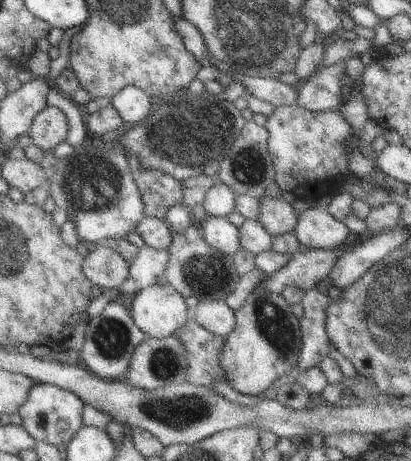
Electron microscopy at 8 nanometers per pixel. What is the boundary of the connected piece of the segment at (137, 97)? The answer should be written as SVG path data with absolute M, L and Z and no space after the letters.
M130 85L123 88L112 100L127 127L135 126L148 118L150 114L150 97L141 88Z

